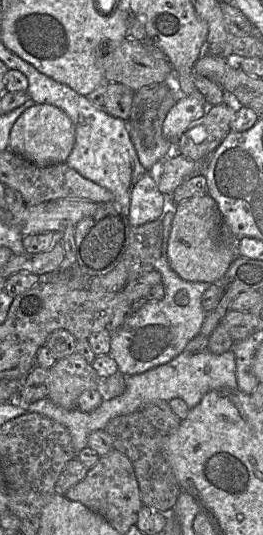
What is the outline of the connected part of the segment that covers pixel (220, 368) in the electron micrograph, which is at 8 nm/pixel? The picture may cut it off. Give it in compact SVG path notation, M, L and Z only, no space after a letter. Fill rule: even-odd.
M209 350L197 354L180 353L174 359L159 365L141 374L125 377L126 390L123 394L110 400L103 400L94 411L85 413L78 408L67 410L55 405L50 399L45 398L29 404L25 413L39 413L62 424L69 431L76 455L88 447L87 439L90 433L104 430L110 420L115 417L127 415L155 401L169 402L171 399L180 398L189 409L196 407L208 392L229 388L238 389L236 378L236 361L233 350L217 355Z

